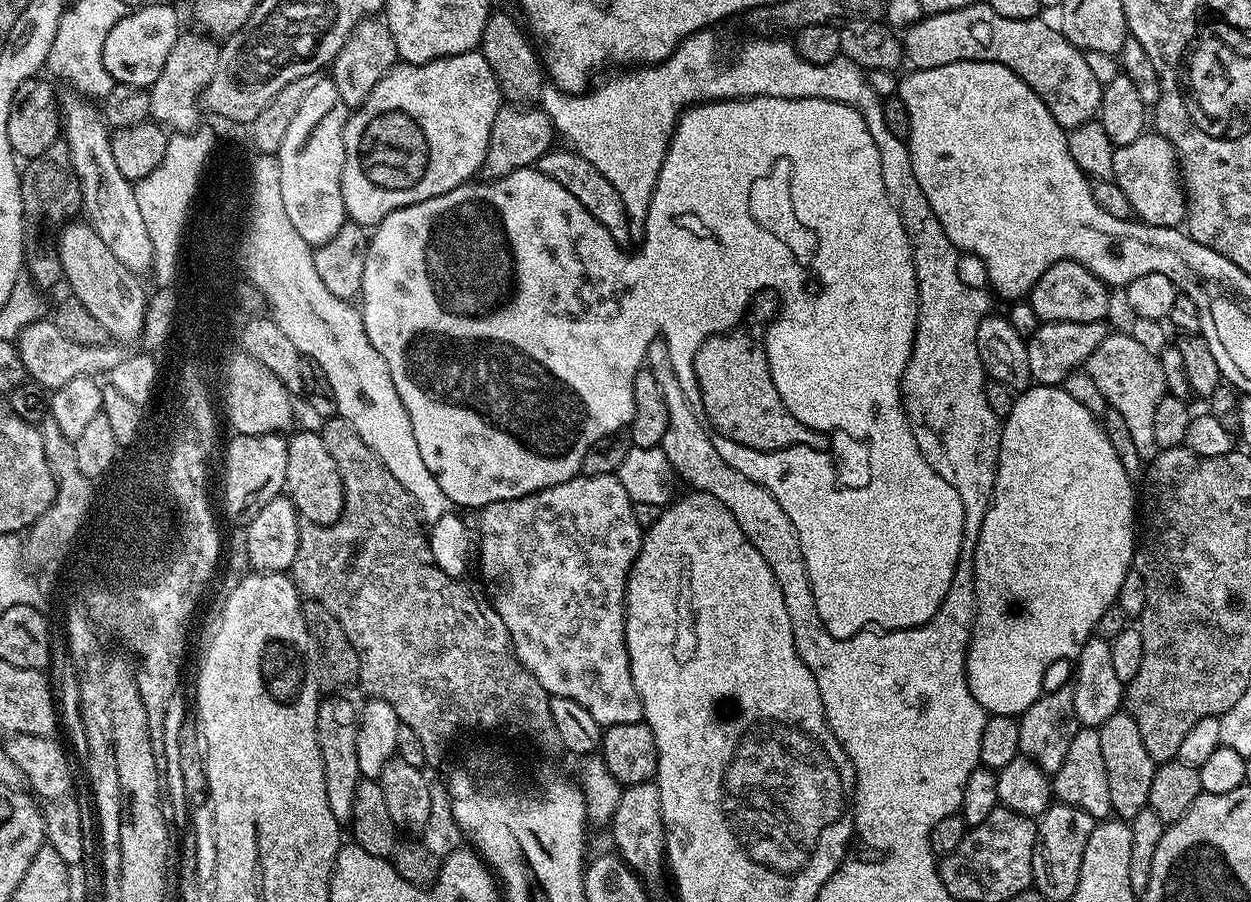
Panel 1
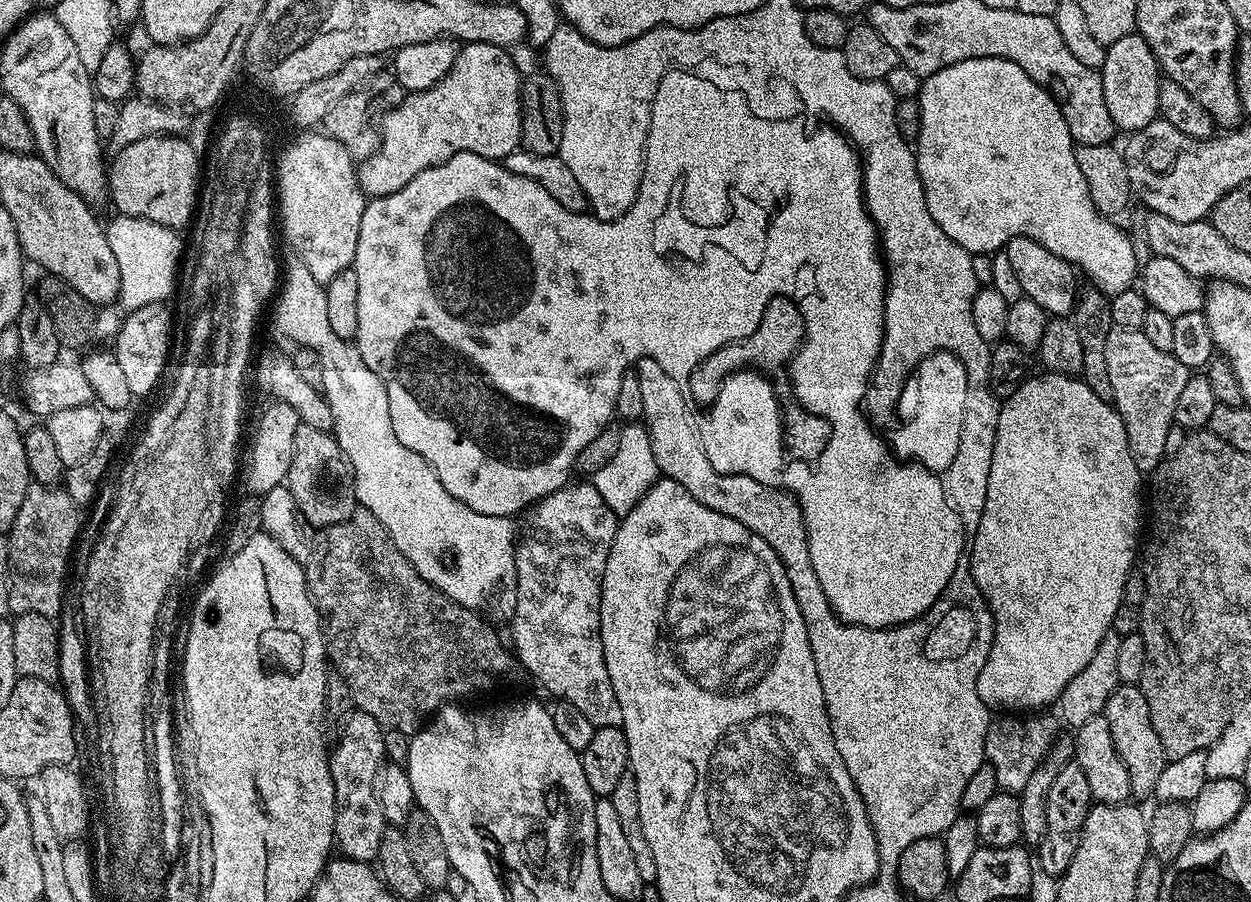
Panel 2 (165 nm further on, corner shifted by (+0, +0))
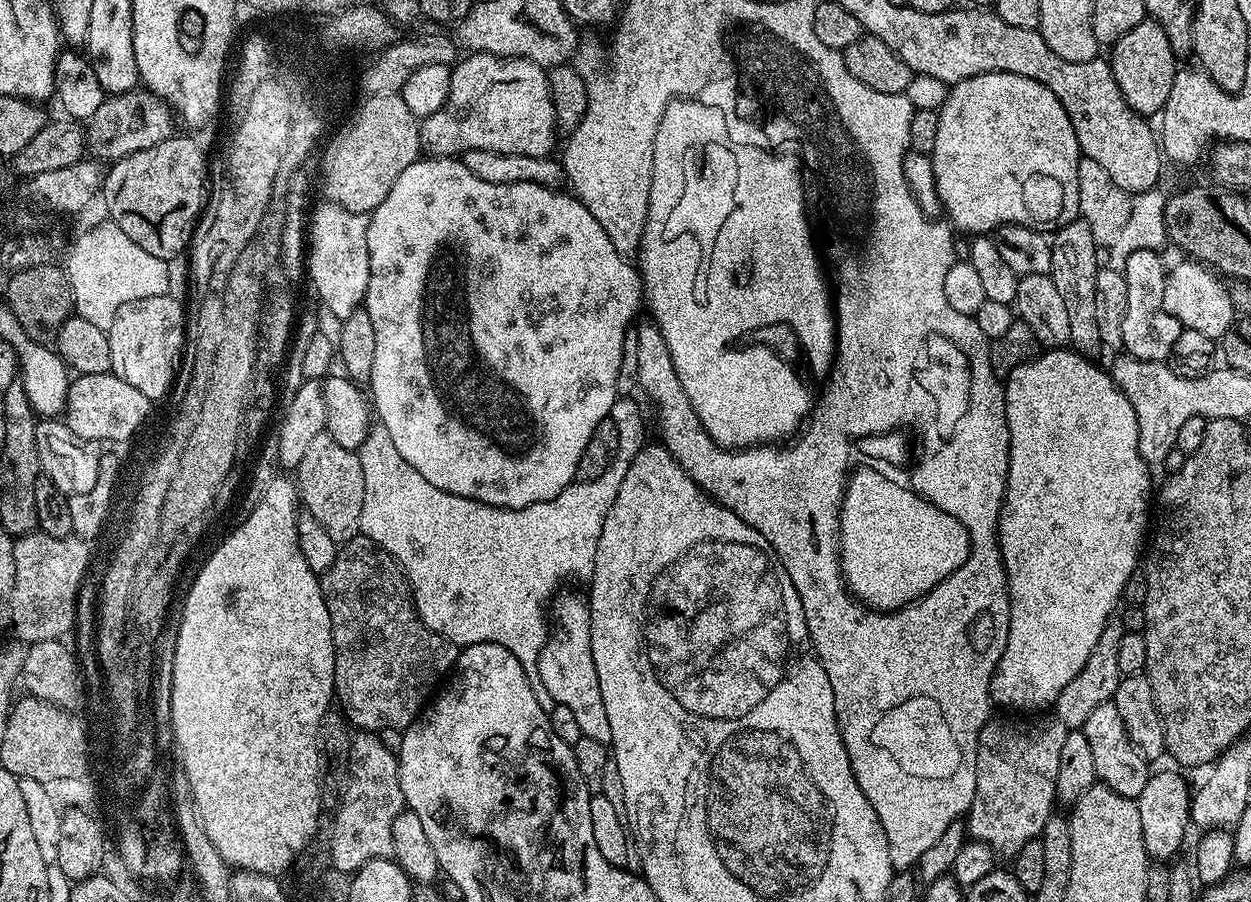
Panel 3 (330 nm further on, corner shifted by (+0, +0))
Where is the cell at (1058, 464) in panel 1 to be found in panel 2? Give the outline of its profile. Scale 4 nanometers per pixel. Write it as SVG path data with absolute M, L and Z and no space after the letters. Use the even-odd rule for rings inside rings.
M1045 371L1044 376L1029 375L1022 386L1018 386L1018 390L1014 390L1012 396L1007 397L999 405L997 416L998 426L996 427L996 437L994 438L994 450L990 458L990 486L986 486L986 510L982 510L982 522L978 522L978 530L976 535L970 540L970 555L967 557L968 567L972 569L972 577L978 586L978 590L982 590L982 594L988 603L988 609L992 611L992 621L996 627L994 634L994 642L990 654L986 658L986 666L982 666L982 674L978 674L976 681L978 682L978 698L990 710L996 708L1004 708L1000 710L1044 710L1047 704L1055 705L1060 699L1062 690L1066 686L1066 682L1070 682L1070 678L1074 678L1074 674L1078 674L1078 670L1082 670L1082 666L1086 666L1086 662L1090 662L1090 657L1094 654L1094 650L1098 650L1098 642L1102 642L1104 635L1112 627L1112 619L1114 614L1124 603L1124 587L1126 586L1126 578L1129 572L1133 571L1135 562L1138 560L1138 544L1136 548L1136 539L1141 539L1142 528L1140 532L1140 480L1142 473L1138 470L1138 466L1134 466L1134 458L1130 458L1130 450L1128 449L1128 439L1126 438L1126 426L1122 422L1120 413L1109 401L1098 398L1098 394L1094 394L1094 390L1090 390L1090 386L1086 386L1086 382L1082 378L1074 376L1063 376L1057 372Z

